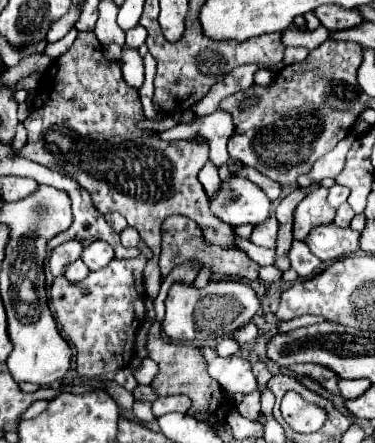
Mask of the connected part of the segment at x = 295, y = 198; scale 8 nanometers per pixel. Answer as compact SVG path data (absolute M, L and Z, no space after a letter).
M295 189L289 195L285 195L275 211L275 217L279 221L279 235L277 235L277 247L275 247L275 267L279 271L285 271L291 267L289 263L289 249L291 249L291 241L293 241L293 213L297 203L305 197L305 191Z

